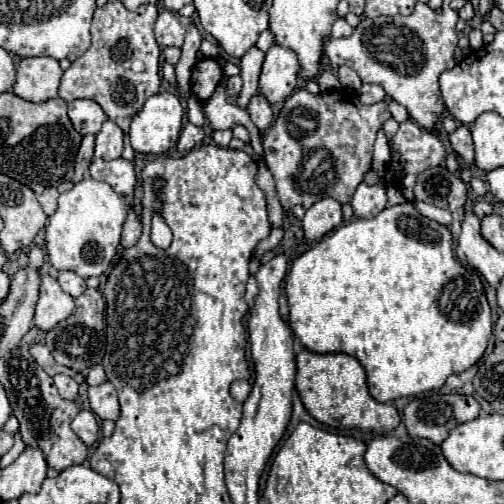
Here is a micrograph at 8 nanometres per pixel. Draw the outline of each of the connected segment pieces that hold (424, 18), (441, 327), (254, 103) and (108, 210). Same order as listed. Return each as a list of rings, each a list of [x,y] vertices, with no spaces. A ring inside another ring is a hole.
[[[418,2],[410,16],[362,18],[352,36],[326,40],[324,54],[328,54],[334,70],[350,66],[364,84],[380,84],[392,100],[408,110],[410,118],[416,120],[418,126],[436,132],[444,112],[438,76],[456,66],[452,58],[458,44],[456,22],[458,14],[452,8],[434,12],[426,4]]]
[[[402,202],[390,208],[384,208],[378,216],[364,220],[364,218],[356,218],[348,224],[338,226],[336,230],[328,232],[314,248],[310,248],[308,252],[304,252],[302,256],[298,256],[292,262],[290,272],[286,274],[286,296],[288,296],[288,306],[290,306],[290,328],[294,332],[294,336],[300,340],[300,344],[312,352],[318,354],[330,354],[330,352],[344,352],[350,354],[354,358],[360,360],[360,364],[366,368],[366,376],[368,376],[368,390],[372,394],[374,400],[378,402],[390,402],[396,398],[408,398],[408,396],[416,396],[422,392],[430,392],[430,390],[438,390],[444,386],[446,378],[450,374],[460,374],[468,368],[472,368],[484,354],[488,340],[492,336],[492,316],[490,316],[490,306],[486,302],[486,294],[482,288],[482,282],[478,278],[476,272],[468,272],[456,258],[452,252],[452,234],[446,226],[424,218],[416,206],[412,202]]]
[[[260,92],[250,100],[248,114],[250,114],[250,120],[254,122],[254,126],[260,130],[260,134],[264,134],[270,128],[272,120],[274,120],[272,108],[270,108],[270,104],[266,102],[266,98]]]
[[[86,176],[82,182],[74,184],[72,190],[60,194],[58,210],[54,216],[50,216],[46,224],[44,246],[50,264],[60,272],[72,270],[82,278],[104,274],[118,252],[120,232],[126,222],[126,216],[126,202],[112,190],[112,186]]]

